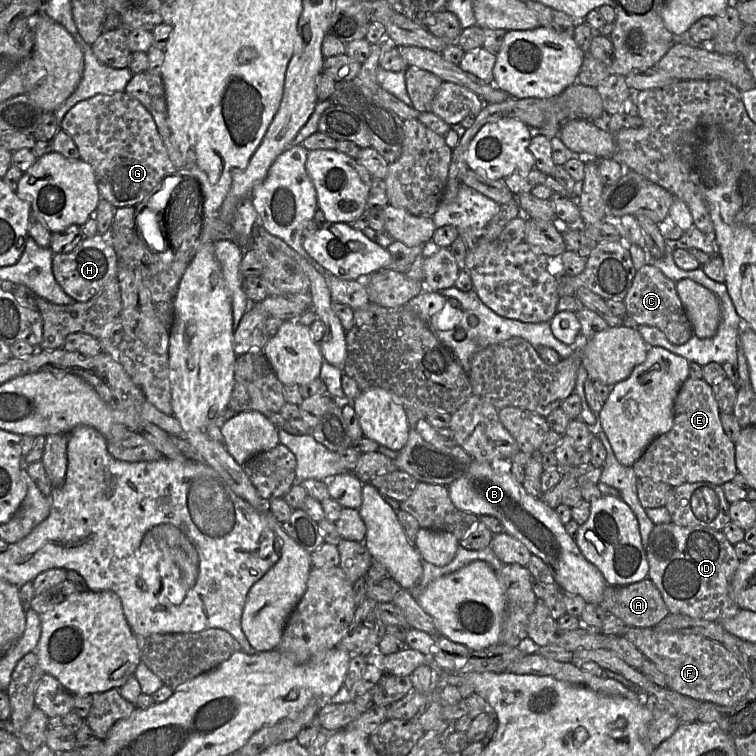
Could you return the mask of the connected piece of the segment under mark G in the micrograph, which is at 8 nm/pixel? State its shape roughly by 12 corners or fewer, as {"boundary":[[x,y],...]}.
{"boundary":[[97,94],[60,129],[101,198],[141,203],[177,169],[152,115]]}

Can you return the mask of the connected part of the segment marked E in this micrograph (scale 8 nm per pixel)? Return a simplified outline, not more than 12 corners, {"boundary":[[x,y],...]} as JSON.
{"boundary":[[688,378],[671,430],[631,466],[673,488],[738,474],[711,385]]}

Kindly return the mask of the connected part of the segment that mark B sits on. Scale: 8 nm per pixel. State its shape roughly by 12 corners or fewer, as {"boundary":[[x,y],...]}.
{"boundary":[[473,460],[448,486],[458,510],[497,518],[567,595],[607,586],[555,509]]}

